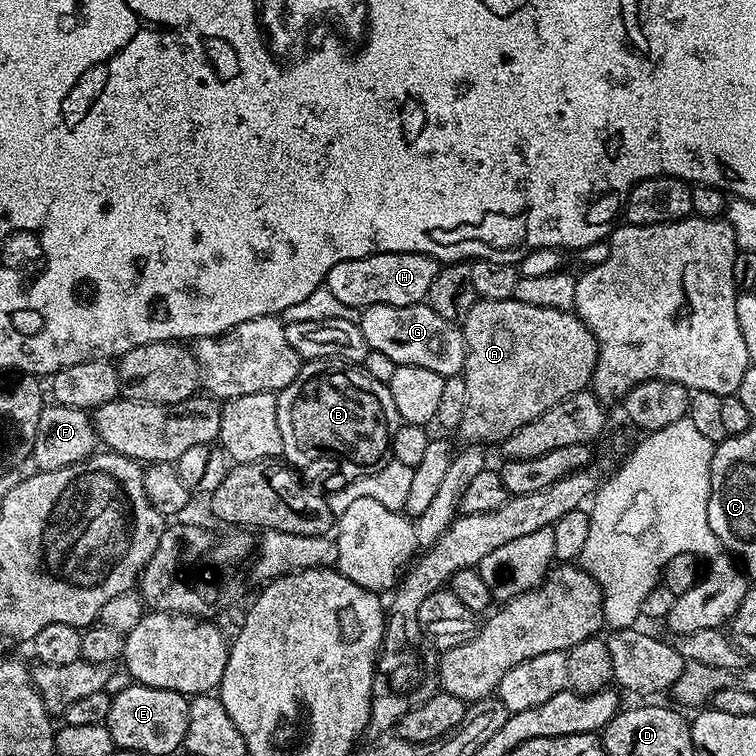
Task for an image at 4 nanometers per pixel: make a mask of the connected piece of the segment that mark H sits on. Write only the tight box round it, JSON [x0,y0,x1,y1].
[326,252,438,310]

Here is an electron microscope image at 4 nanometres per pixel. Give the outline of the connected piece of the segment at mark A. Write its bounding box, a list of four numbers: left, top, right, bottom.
[458,298,598,445]

